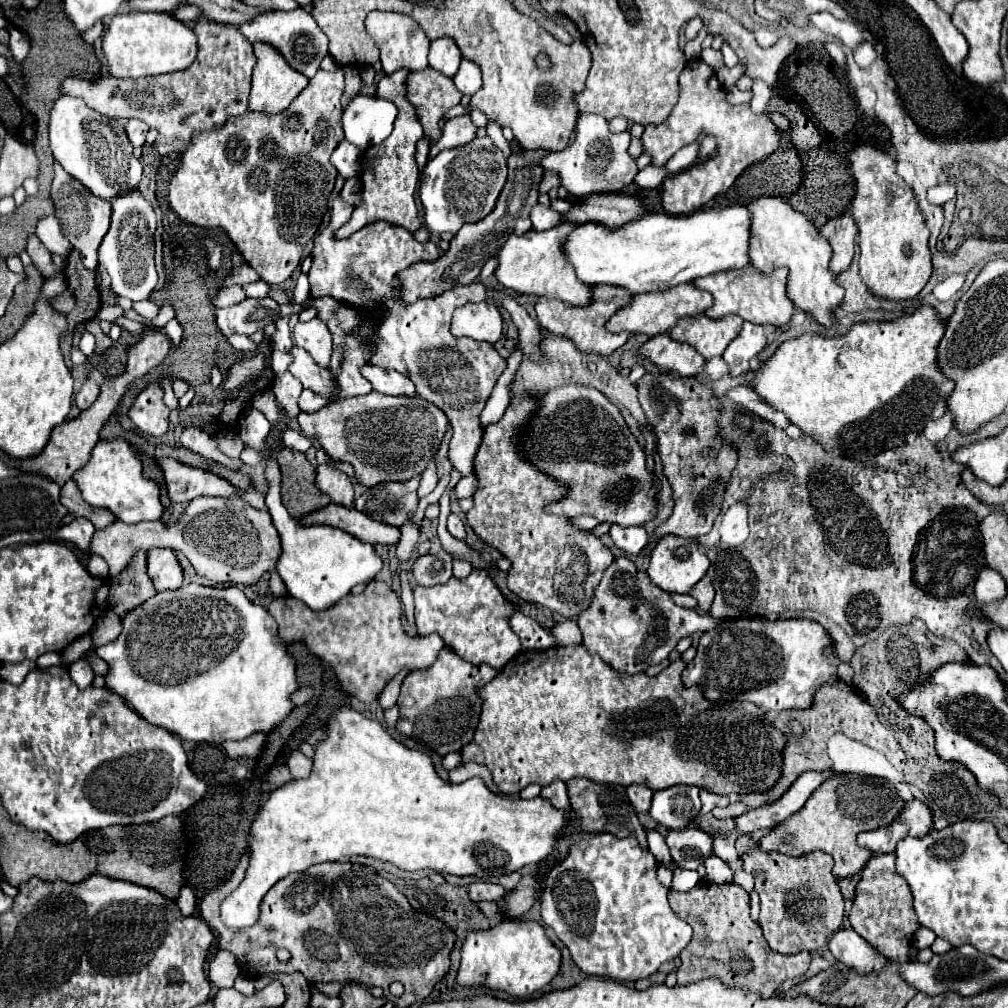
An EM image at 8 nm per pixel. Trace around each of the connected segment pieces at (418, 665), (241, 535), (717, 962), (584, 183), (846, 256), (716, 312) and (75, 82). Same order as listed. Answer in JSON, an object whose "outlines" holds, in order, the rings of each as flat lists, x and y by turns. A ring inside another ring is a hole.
{"outlines":[[[372,580,362,594,346,596,334,606,314,612,292,596,274,598,268,612,278,622,278,636,292,644,302,640,326,670,332,670,342,692,364,704,378,700,384,686,402,670,418,672,432,666,444,650,440,636,412,638,402,628,400,598,382,580],[392,646,400,646,404,664,392,664]],[[241,495,234,498,194,498,174,526,166,526,160,520,138,524,124,524,116,520,106,528,96,530,90,542,90,554,98,554,106,560,110,566,110,576,126,570,138,550,148,552,152,548,178,550,192,562,194,570,202,578,216,584,236,586,254,586,264,572,276,566,278,554,282,552,280,534,274,528,270,514,254,510]],[[700,882,688,894,670,890,670,908,678,918,694,930,692,942,680,952,682,966,678,968,678,984,718,978,726,986,756,992,760,998,774,994,782,982,802,978,810,966,810,954,778,954,762,936,762,928,750,918,750,896,736,884]],[[582,112,576,120,576,140,568,150,552,152,542,160,546,170,554,170,560,174,562,186,576,198,584,198,590,194,614,194,620,192,624,186,632,184,636,176,634,158,628,156,630,134,610,134,608,122,598,114]],[[844,214,840,218,834,218,826,222,820,228,820,234,830,242,832,246,832,260,830,260,830,270,834,274,840,274,848,270,852,256,854,256,854,236,858,234,856,222,850,214]],[[752,266,744,268,744,270,728,270,728,272,720,272,720,274,712,274,706,278,698,278,694,280,696,286,700,286,702,290,708,290,714,296,714,306,710,310,706,310,706,316,710,318,722,318,728,314,736,314,742,320,760,324,760,326,784,326,790,322,792,314,794,314,794,304,788,298,788,270,780,268,770,276,760,274,758,270,754,270]],[[200,18,192,30,198,38,198,56,186,70,138,80,118,80,108,76,84,80,78,76,66,76,60,84,62,94,82,98,86,106,102,116,120,122,138,118,160,136,190,144,194,132,216,130,218,126,224,126,230,116,242,116,242,112,248,110,250,80,256,66,252,44,232,28,232,24]]]}

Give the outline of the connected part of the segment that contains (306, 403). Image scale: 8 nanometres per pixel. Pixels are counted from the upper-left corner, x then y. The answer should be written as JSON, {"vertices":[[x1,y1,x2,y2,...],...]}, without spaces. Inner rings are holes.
{"vertices":[[304,390,302,396,300,396,300,400,298,400,298,404,300,404,300,410,304,410,304,412,316,412,322,406,330,404,330,400,322,398,320,394,314,394,312,390]]}

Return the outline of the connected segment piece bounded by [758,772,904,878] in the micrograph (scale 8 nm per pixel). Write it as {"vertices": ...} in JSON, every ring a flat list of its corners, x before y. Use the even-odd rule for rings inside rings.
{"vertices":[[854,772,836,774,814,790,798,814,772,828,770,834,758,842,758,846,766,852,780,852,788,856,802,856,812,850,822,850,834,858,834,876,848,878,860,872,872,856,870,850,856,846,856,834,890,824,902,810,902,800,904,798,900,798,884,778]]}

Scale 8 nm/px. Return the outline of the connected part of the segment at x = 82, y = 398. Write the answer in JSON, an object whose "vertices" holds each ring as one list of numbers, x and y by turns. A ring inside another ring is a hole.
{"vertices":[[88,380,88,382,78,390,78,394,74,396,74,404,78,406,78,410,80,410,80,412,88,410,88,408,94,404,94,400,98,398,98,392,100,392,100,386,98,386,96,382]]}

